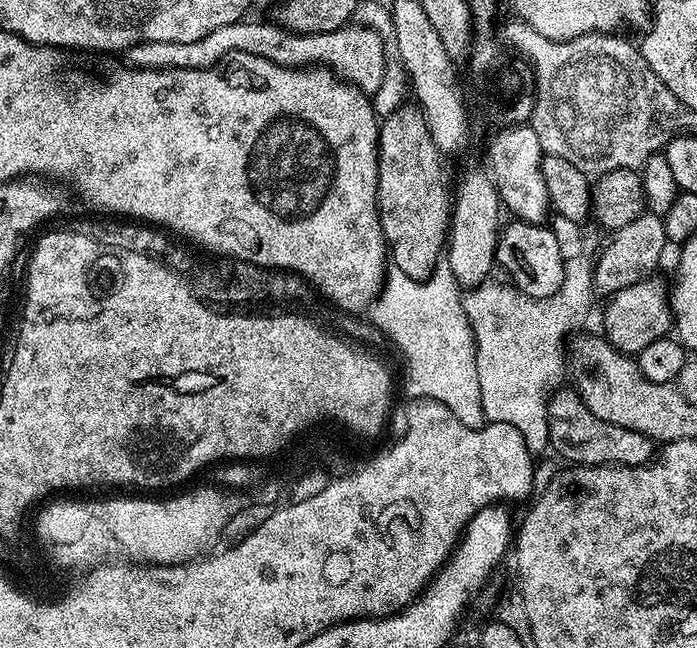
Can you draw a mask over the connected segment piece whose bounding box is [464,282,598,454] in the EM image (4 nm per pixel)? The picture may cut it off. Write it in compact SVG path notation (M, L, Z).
M484 282L473 287L464 300L464 313L468 316L476 343L476 369L478 370L478 390L480 391L480 408L484 412L484 420L493 424L509 424L522 434L528 451L533 454L549 451L548 434L548 402L553 392L561 387L560 379L566 376L566 356L562 352L556 356L556 340L565 343L568 336L564 330L564 320L576 312L576 320L586 320L588 307L597 299L596 289L580 292L580 284L576 284L576 296L572 296L572 288L564 288L564 296L556 296L556 324L548 320L552 312L548 312L548 304L540 308L536 298L519 292L511 283L490 284Z

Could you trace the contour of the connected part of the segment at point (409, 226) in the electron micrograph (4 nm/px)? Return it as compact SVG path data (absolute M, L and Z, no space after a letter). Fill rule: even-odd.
M403 106L383 117L378 158L380 225L391 263L411 277L431 275L449 239L450 192L444 189L443 159L419 107Z

